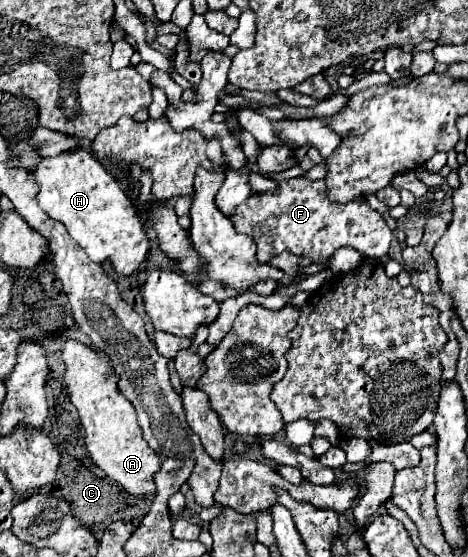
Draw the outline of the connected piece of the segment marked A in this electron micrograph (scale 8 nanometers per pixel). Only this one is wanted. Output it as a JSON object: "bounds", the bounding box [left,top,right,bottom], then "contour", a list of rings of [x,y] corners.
{"bounds":[62,339,160,499],"contour":[[[66,339],[62,357],[66,363],[64,381],[70,391],[70,401],[78,409],[82,427],[86,429],[86,449],[90,459],[108,477],[118,481],[130,495],[142,499],[156,495],[154,475],[160,471],[160,457],[144,441],[136,421],[136,411],[132,409],[132,403],[120,393],[118,377],[112,365],[102,361],[96,351],[74,339]]]}

